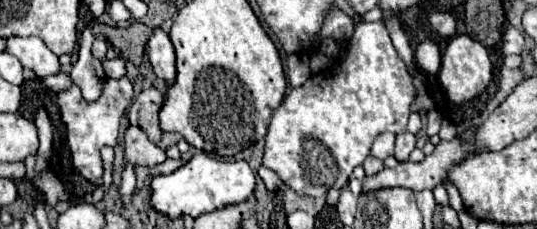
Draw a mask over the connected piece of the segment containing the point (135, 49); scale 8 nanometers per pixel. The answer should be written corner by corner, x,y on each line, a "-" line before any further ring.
137,21
131,23
129,27
109,27
109,25
97,23
95,31
101,33
105,39
109,39
113,47
121,49
121,53
125,55
125,59
131,61
133,65
141,65
147,39
153,33
147,25
137,23

